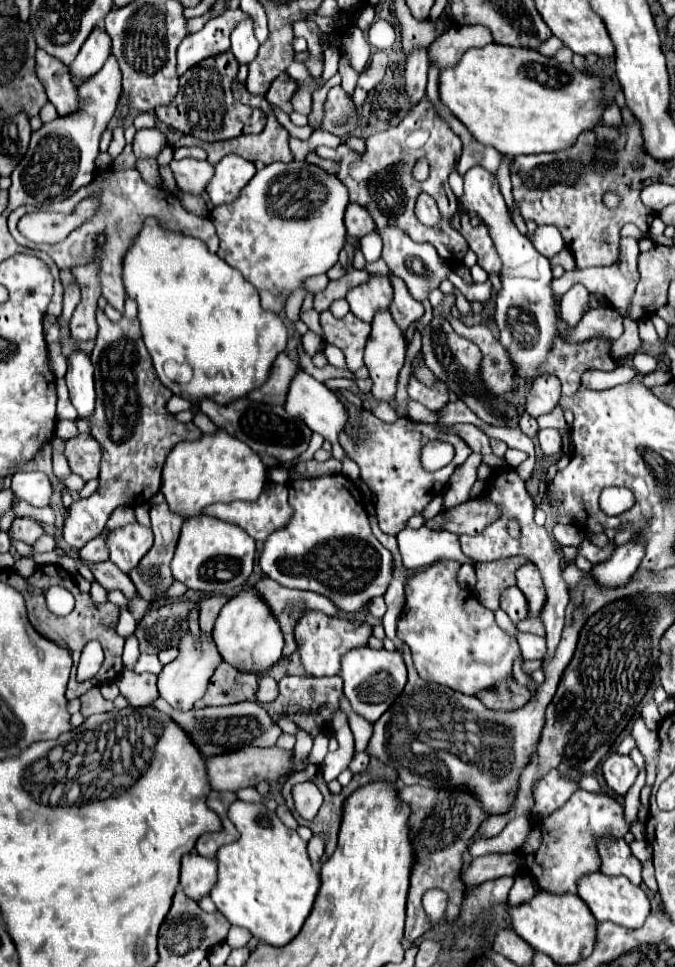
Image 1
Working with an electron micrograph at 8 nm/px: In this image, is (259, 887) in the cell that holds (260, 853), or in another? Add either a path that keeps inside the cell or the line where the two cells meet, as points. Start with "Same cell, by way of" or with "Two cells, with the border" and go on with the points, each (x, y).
Same cell, by way of (267, 870)

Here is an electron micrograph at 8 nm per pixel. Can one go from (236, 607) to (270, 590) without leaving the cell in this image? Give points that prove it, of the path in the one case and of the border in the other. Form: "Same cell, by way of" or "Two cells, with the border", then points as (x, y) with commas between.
Two cells, with the border (253, 587), (256, 593), (259, 593), (259, 596), (265, 600), (266, 605), (269, 605), (276, 621), (279, 621), (285, 641), (282, 660)

